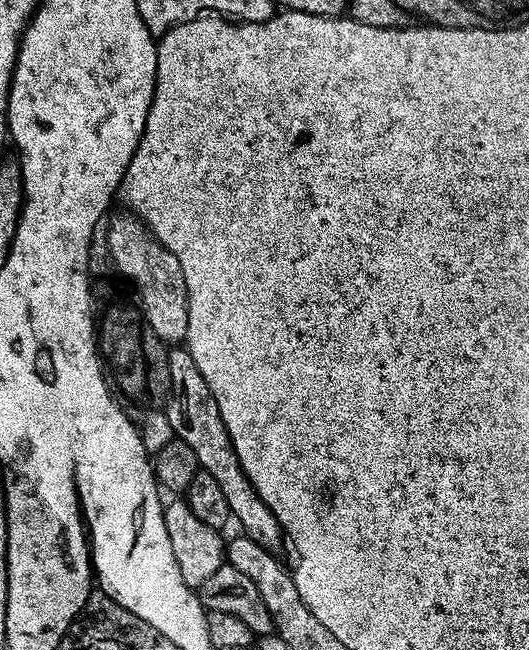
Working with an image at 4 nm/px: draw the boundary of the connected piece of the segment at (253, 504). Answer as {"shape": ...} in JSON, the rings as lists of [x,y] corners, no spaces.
{"shape":[[[176,346],[169,351],[168,365],[170,366],[170,395],[166,411],[170,418],[173,437],[186,442],[186,445],[194,450],[194,456],[203,471],[214,474],[218,486],[222,486],[222,494],[226,494],[226,502],[232,511],[231,519],[237,520],[244,527],[241,528],[243,535],[266,549],[276,550],[280,540],[282,544],[278,518],[274,518],[270,506],[266,506],[266,502],[258,498],[250,478],[246,478],[244,468],[238,462],[238,454],[230,442],[230,434],[222,422],[218,402],[214,402],[214,394],[210,394],[210,386],[206,386],[206,378],[202,378],[202,370],[198,370],[194,358],[184,346]]]}

